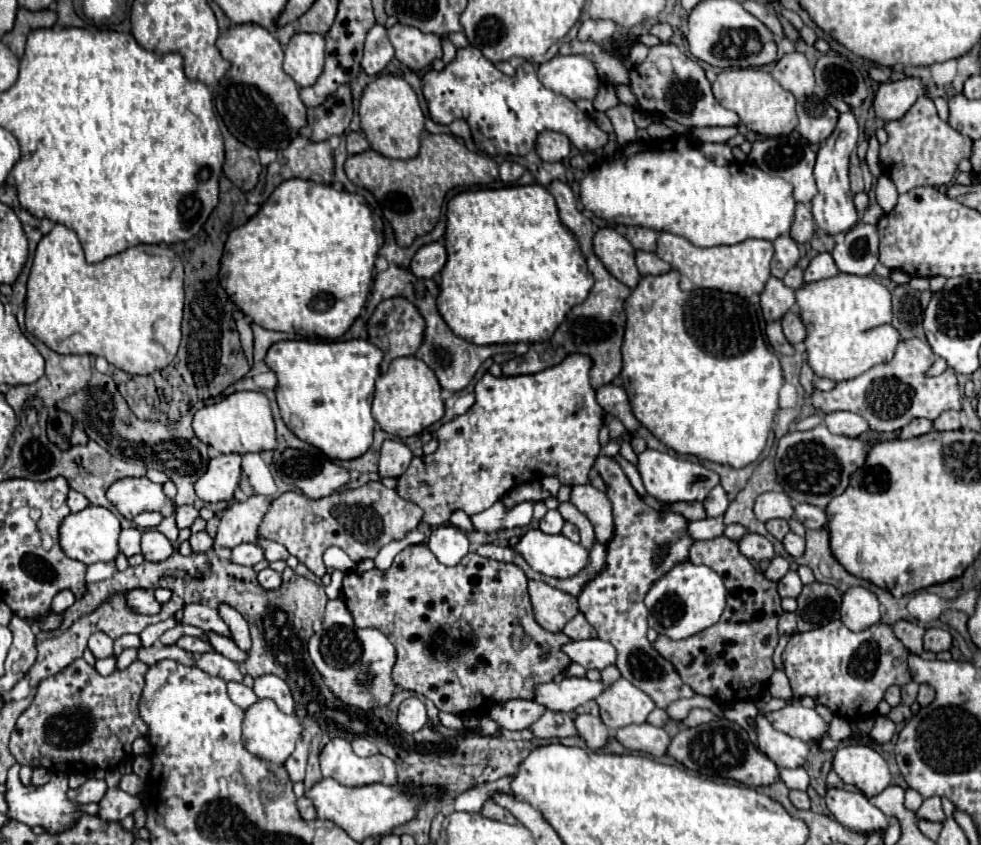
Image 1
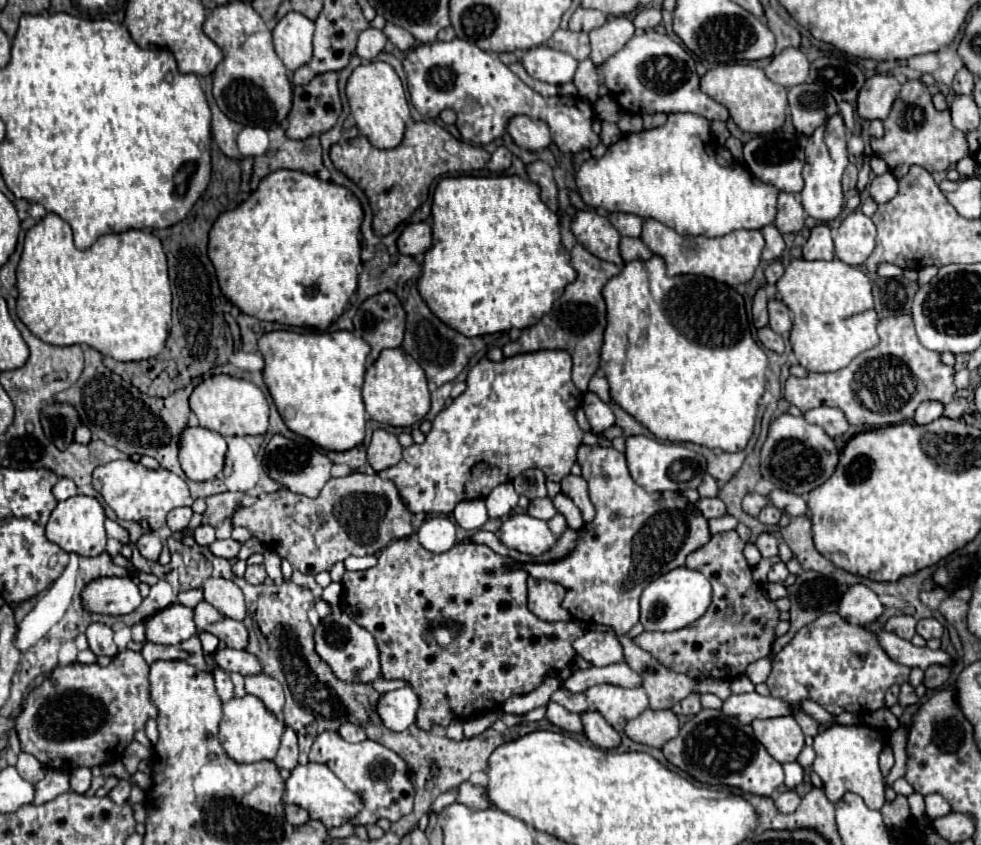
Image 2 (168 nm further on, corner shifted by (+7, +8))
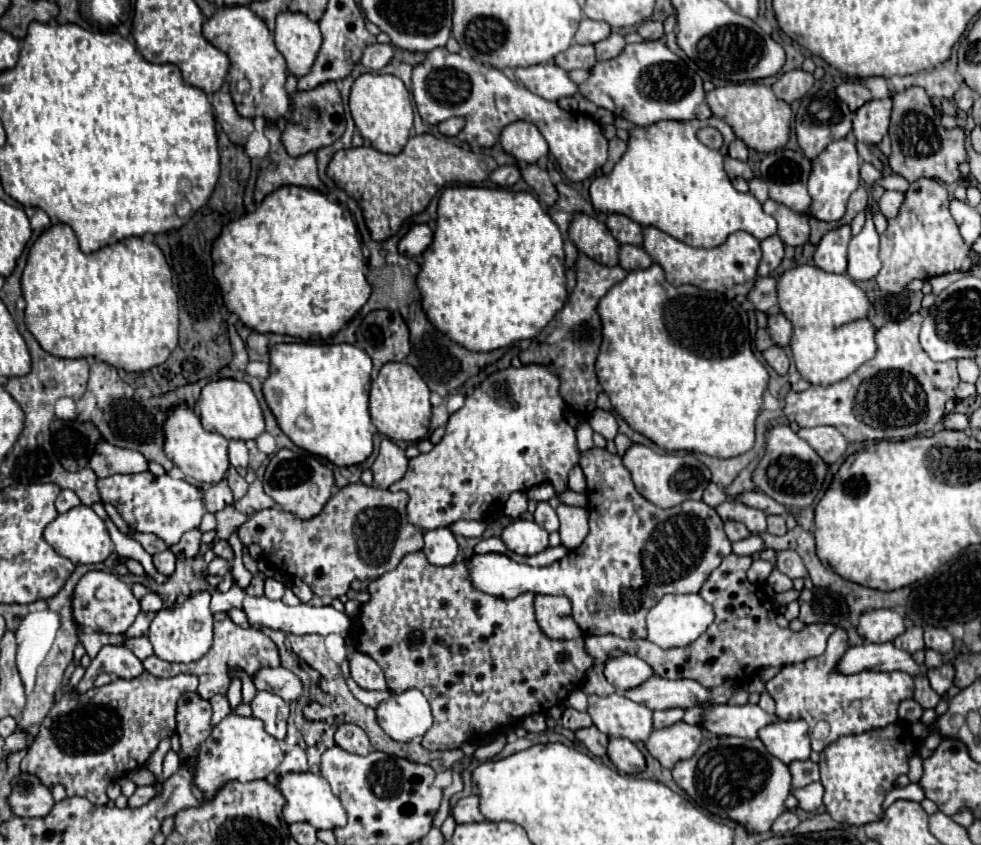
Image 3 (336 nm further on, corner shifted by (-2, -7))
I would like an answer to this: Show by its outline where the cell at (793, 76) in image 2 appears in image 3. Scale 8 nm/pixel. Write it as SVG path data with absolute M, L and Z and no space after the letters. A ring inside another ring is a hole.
M791 70L791 72L785 72L775 84L773 84L773 92L785 100L785 102L793 102L793 100L799 100L803 98L809 88L813 86L813 76L809 72L803 72L803 70Z

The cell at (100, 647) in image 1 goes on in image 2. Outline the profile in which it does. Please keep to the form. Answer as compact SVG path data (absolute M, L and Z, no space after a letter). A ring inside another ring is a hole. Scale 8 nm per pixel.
M92 623L86 629L86 637L88 637L88 645L90 649L100 657L100 655L118 655L118 647L112 641L114 631L104 625L104 623Z

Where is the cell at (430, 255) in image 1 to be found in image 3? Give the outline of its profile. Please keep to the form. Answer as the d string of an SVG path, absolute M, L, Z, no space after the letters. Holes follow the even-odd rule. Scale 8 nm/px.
M415 224L399 240L399 252L405 256L419 256L433 240L433 232L427 224Z

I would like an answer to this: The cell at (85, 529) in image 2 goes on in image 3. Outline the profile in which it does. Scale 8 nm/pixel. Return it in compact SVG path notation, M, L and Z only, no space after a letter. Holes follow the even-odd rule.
M83 504L71 508L65 514L59 514L53 522L49 522L47 528L43 530L43 538L53 546L53 550L59 556L69 558L73 564L103 562L105 558L109 558L109 554L113 550L113 542L109 538L105 522L89 506L83 506Z

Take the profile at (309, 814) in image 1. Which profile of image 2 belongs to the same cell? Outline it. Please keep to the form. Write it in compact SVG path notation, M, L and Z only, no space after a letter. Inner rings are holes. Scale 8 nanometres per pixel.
M286 805L284 811L286 811L286 821L292 825L304 825L310 819L308 811L302 809L300 805Z

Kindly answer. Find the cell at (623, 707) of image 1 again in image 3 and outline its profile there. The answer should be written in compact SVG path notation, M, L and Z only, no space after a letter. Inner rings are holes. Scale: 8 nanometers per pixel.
M621 694L609 696L589 696L587 714L593 724L611 738L627 738L631 742L645 742L653 730L653 712Z

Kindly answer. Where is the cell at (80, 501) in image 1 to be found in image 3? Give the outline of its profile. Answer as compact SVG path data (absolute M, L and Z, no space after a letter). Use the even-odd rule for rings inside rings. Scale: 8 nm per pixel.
M61 490L61 494L55 500L55 508L61 514L67 512L67 510L71 510L73 506L79 506L79 504L81 504L81 500L77 498L77 494L73 490Z

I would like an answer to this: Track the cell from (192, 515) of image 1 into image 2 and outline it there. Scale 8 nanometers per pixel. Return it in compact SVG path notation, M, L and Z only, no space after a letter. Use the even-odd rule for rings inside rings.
M178 507L178 509L172 509L168 513L168 527L172 531L184 531L188 527L188 521L192 517L192 509L190 507Z

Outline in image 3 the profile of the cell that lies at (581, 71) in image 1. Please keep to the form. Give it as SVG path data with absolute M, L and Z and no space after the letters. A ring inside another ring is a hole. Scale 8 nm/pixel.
M535 64L529 68L515 68L515 76L525 88L553 102L567 96L575 96L579 90L577 84L569 80L567 72L555 64Z

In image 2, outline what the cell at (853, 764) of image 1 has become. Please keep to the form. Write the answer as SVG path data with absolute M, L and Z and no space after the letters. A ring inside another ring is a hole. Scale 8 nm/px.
M834 725L832 729L814 737L816 759L812 763L812 771L824 781L822 789L832 803L840 801L844 791L852 791L860 795L870 809L880 809L884 805L884 777L878 767L878 755L884 741L886 739L878 729L866 725Z

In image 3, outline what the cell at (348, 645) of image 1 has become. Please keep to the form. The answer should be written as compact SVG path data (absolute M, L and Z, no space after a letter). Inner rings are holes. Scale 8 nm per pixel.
M353 646L347 648L347 658L351 662L351 676L361 688L365 688L365 690L387 690L383 670L379 668L379 664L375 664L375 660L371 660L369 656L363 656Z

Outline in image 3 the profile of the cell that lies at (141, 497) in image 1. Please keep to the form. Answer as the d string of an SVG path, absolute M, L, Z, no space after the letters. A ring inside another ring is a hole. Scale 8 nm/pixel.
M149 470L139 474L113 474L109 478L99 478L97 488L101 500L113 504L129 528L137 532L151 532L167 546L177 544L185 532L199 528L205 514L201 488L189 484L187 480L171 478L169 474L153 476Z

